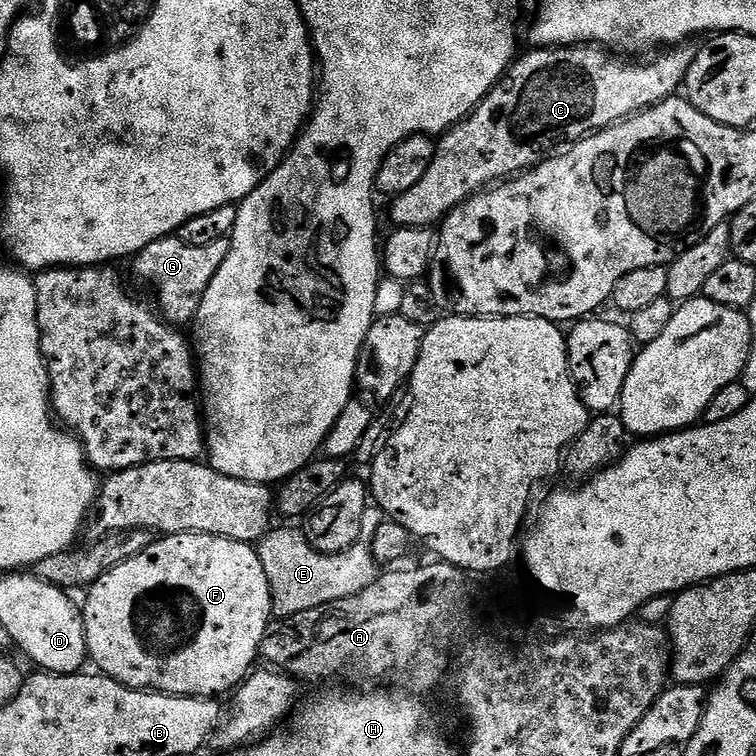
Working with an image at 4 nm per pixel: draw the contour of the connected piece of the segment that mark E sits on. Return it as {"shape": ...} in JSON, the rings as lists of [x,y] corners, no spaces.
{"shape":[[[370,506],[366,514],[362,514],[359,540],[345,552],[319,552],[310,546],[303,531],[295,532],[292,526],[273,527],[258,544],[262,570],[266,570],[272,591],[273,613],[277,617],[293,616],[326,602],[338,602],[338,598],[350,598],[358,594],[358,590],[366,590],[378,575],[378,566],[370,554],[368,543],[370,538],[374,538],[374,530],[378,530],[381,519],[380,509]]]}

